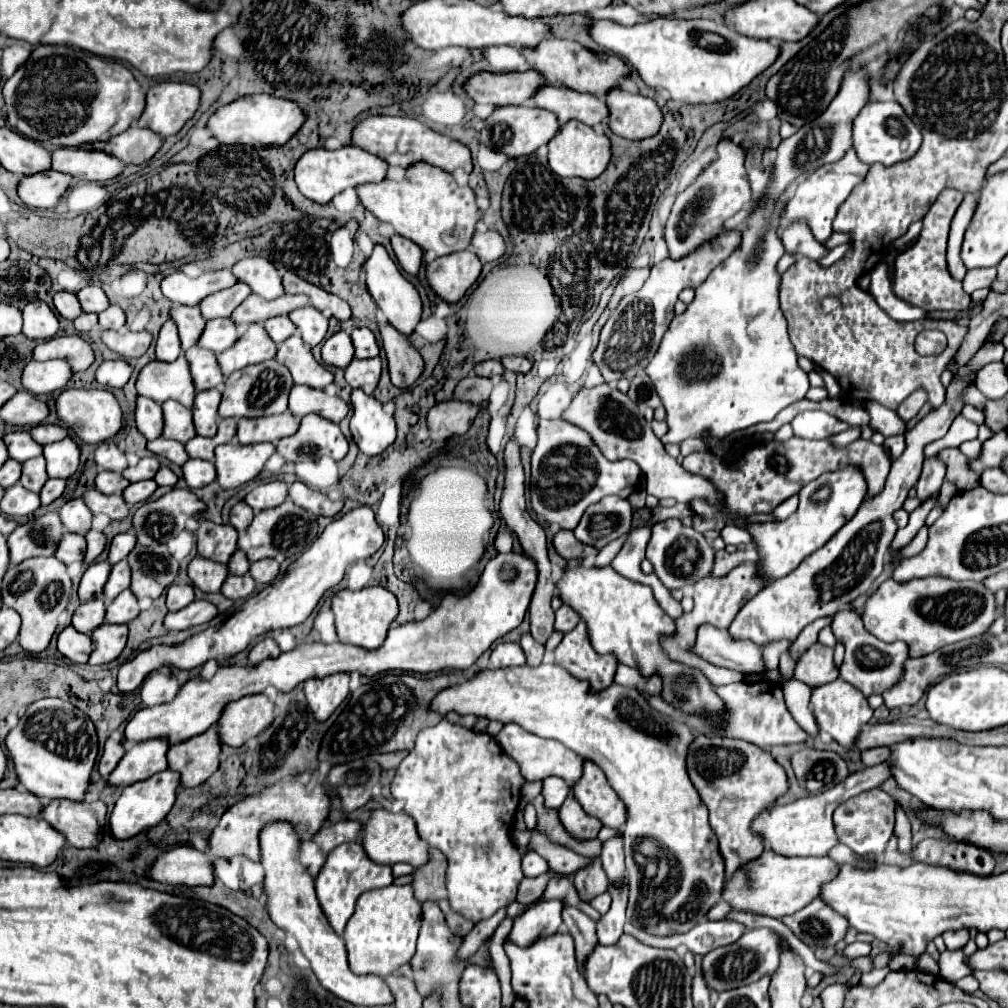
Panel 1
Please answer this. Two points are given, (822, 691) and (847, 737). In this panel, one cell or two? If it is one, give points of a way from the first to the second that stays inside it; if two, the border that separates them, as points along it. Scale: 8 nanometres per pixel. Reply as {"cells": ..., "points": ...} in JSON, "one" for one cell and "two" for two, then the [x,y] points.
{"cells":"one","points":[[829,696]]}

